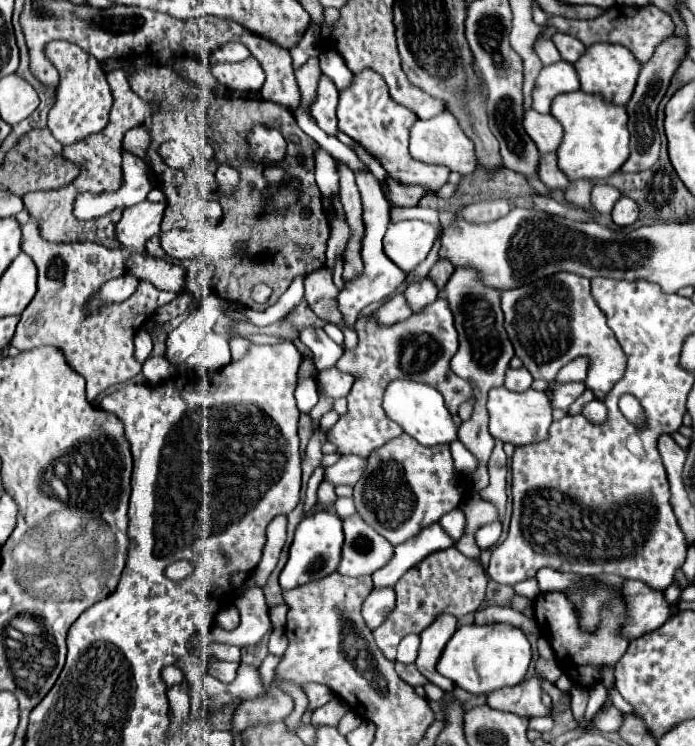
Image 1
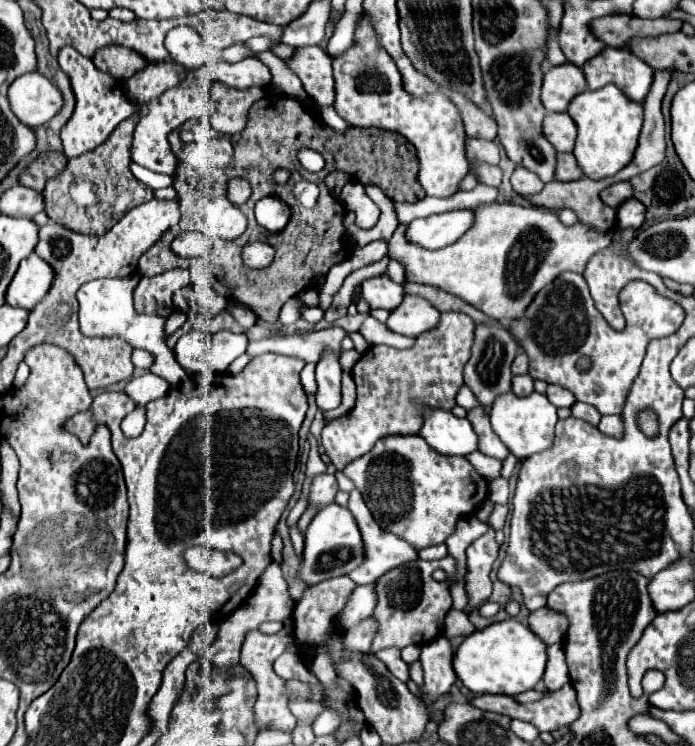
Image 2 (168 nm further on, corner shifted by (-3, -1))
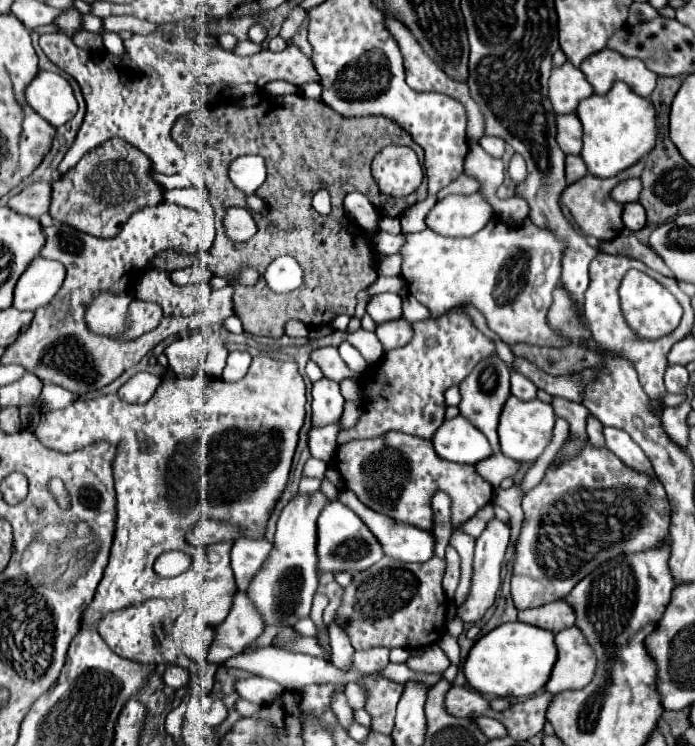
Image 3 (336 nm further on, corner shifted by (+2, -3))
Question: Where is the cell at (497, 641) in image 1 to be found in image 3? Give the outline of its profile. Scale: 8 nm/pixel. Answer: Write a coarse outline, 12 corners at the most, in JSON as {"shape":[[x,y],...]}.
{"shape":[[503,623],[475,641],[463,675],[487,697],[543,689],[549,631]]}

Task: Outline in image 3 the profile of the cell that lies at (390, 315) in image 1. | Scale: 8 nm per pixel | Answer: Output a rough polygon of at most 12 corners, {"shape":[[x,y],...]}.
{"shape":[[365,329],[347,335],[347,341],[375,365],[383,357],[377,335]]}

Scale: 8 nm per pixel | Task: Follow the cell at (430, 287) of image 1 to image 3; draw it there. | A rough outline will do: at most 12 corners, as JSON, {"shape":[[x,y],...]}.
{"shape":[[405,317],[375,329],[383,349],[409,343],[413,327]]}

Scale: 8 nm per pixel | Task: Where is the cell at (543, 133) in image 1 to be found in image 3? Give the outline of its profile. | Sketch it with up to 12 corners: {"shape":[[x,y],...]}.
{"shape":[[557,115],[557,145],[581,151],[583,127],[577,115]]}

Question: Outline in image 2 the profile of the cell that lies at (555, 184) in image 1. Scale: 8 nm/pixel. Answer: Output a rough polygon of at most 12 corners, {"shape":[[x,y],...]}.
{"shape":[[558,153],[556,179],[582,177],[574,153]]}

